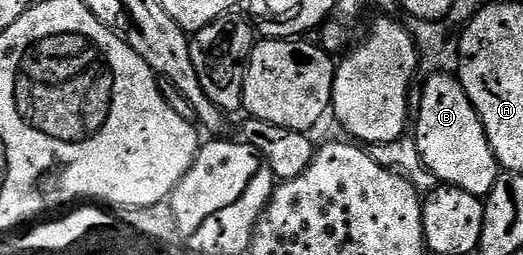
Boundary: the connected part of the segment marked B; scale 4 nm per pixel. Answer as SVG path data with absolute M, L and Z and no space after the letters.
M453 73L432 74L425 81L422 99L416 102L416 141L422 165L439 178L439 183L455 186L469 194L489 194L500 176L500 167L488 144L484 124L468 100L462 83Z

